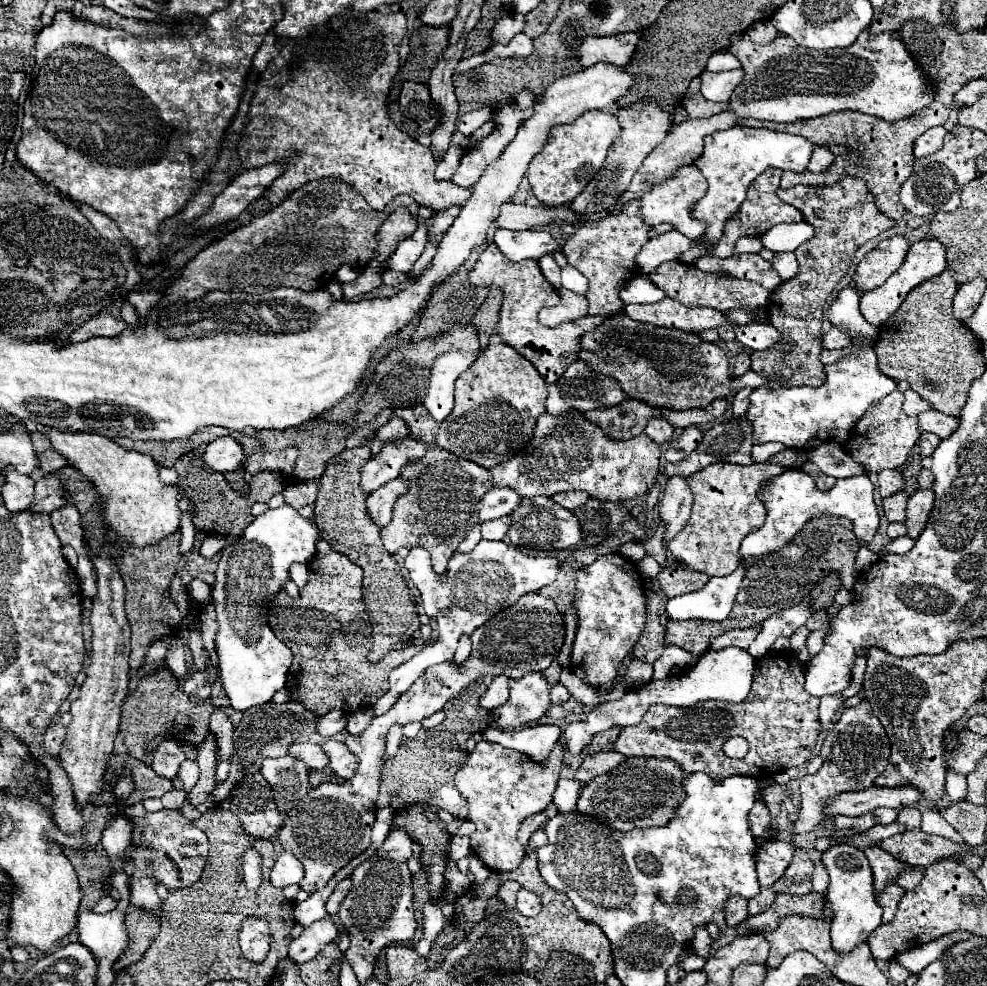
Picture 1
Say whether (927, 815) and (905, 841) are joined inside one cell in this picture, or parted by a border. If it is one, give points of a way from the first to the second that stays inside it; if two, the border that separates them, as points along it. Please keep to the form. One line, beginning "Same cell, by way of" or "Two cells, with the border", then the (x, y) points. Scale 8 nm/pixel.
Two cells, with the border (921, 811), (920, 828), (924, 832), (942, 836), (942, 838), (947, 838), (956, 844), (965, 843)

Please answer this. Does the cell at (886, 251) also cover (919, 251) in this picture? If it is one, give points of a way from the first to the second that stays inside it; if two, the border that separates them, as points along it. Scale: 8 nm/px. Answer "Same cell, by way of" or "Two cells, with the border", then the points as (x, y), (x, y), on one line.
Two cells, with the border (861, 293), (871, 292), (882, 286), (902, 266), (911, 245)

